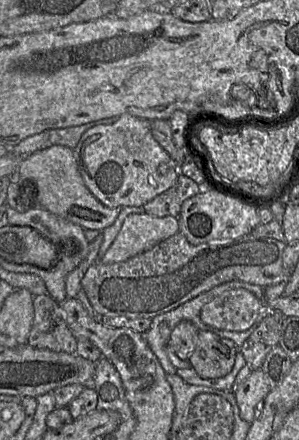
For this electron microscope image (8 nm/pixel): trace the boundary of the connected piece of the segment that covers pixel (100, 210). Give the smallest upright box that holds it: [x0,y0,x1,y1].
[17,145,120,231]

